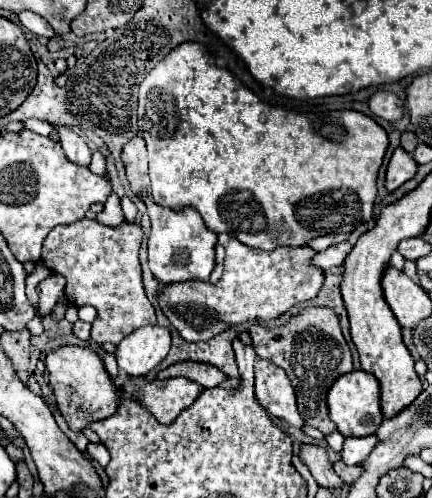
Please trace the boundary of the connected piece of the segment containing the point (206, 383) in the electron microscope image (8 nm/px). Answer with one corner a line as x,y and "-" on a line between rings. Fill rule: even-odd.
193,360
177,362
177,364
169,366
167,370
161,370
157,374
157,380
171,378
171,376
189,376
191,380
195,380
203,388
217,388
221,382
227,380
227,376
217,366
207,364
207,362
193,362

